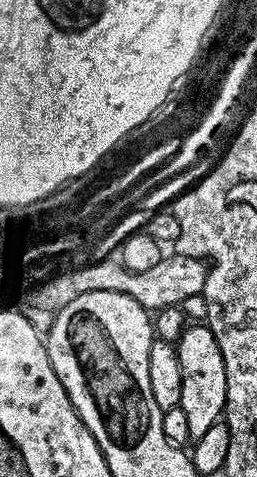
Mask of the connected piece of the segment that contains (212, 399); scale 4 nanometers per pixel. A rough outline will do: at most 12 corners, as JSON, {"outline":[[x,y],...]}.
{"outline":[[210,326],[177,341],[189,439],[227,408],[225,360]]}

